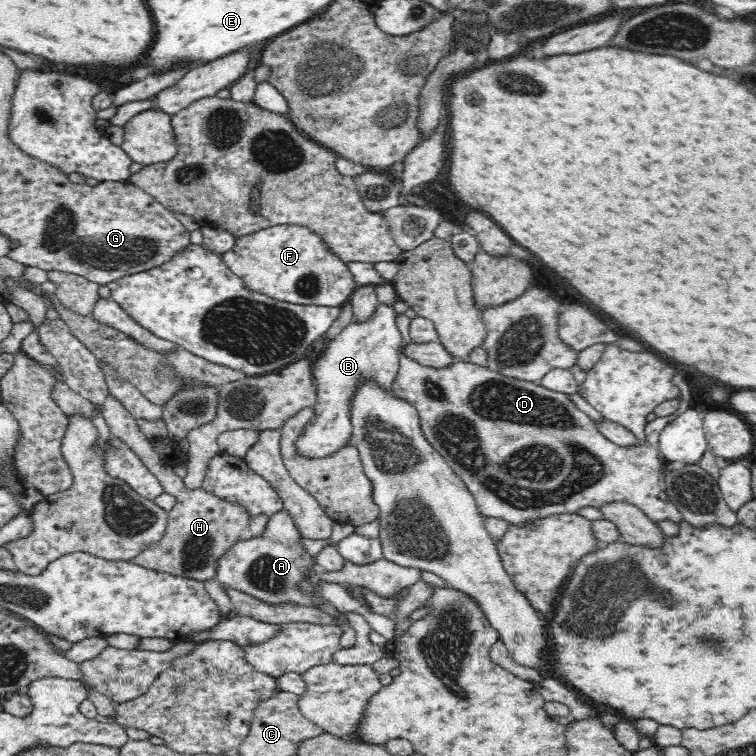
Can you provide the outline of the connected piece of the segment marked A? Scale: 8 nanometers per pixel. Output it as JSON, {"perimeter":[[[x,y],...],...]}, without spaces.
{"perimeter":[[[286,510],[274,514],[267,522],[264,537],[241,538],[236,544],[228,548],[228,552],[218,558],[215,566],[215,578],[225,587],[232,587],[254,595],[264,601],[272,603],[281,603],[294,601],[302,605],[311,605],[311,600],[321,597],[317,591],[317,578],[312,572],[307,572],[307,577],[314,580],[313,595],[296,588],[296,582],[304,577],[304,570],[309,562],[313,561],[317,566],[315,559],[311,558],[302,547],[300,547],[299,538],[301,534],[296,530],[294,523]]]}

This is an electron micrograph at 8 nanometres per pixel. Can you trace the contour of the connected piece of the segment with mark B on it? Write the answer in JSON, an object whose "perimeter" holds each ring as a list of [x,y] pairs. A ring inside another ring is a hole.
{"perimeter":[[[386,305],[378,308],[364,322],[351,322],[332,342],[325,347],[311,364],[311,374],[316,385],[316,402],[312,406],[314,415],[294,440],[298,457],[302,459],[324,459],[340,453],[353,444],[352,400],[358,388],[373,382],[378,388],[391,390],[395,379],[402,332],[396,327],[394,311]]]}

